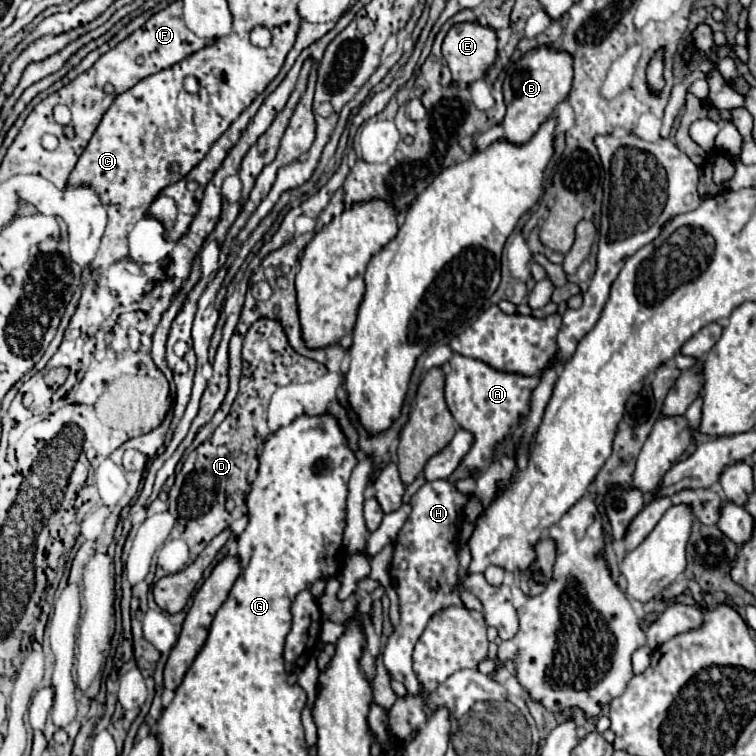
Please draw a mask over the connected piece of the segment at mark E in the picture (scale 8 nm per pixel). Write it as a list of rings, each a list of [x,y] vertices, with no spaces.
[[[458,23],[448,31],[442,55],[456,83],[478,81],[496,61],[496,33],[478,23]]]

